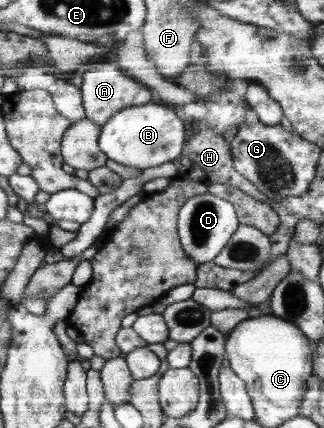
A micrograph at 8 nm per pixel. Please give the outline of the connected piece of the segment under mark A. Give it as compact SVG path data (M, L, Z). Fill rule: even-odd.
M92 62L84 69L81 95L85 118L105 126L117 112L129 106L140 106L150 102L150 90L144 84L134 82L132 77L124 76L114 62Z

